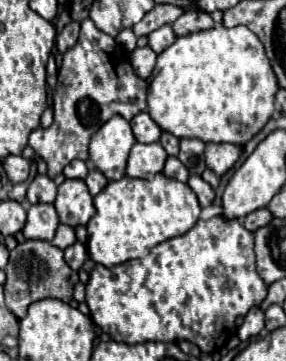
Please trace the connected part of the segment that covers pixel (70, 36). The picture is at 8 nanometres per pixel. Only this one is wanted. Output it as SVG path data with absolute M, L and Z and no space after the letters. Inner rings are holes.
M70 21L56 37L56 47L60 53L64 53L68 47L72 47L78 41L78 33L80 33L80 23L78 21Z

